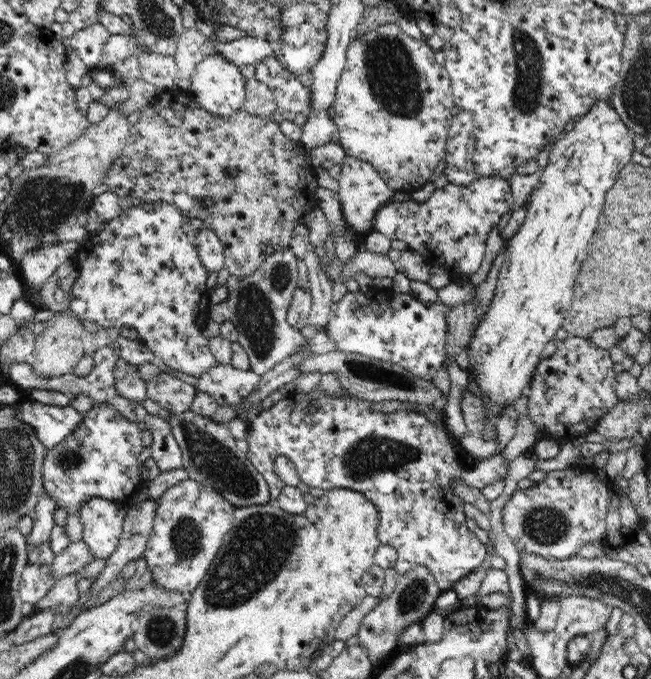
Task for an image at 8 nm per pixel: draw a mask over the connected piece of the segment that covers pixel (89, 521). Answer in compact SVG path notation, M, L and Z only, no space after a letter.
M94 498L78 512L83 526L82 539L94 558L107 559L118 546L130 504Z

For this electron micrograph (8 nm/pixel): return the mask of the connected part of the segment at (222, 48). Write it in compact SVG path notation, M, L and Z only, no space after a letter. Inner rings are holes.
M266 36L240 38L234 42L218 42L213 39L215 52L223 56L228 62L234 66L242 66L242 64L257 65L263 58L274 56L273 45L269 44Z

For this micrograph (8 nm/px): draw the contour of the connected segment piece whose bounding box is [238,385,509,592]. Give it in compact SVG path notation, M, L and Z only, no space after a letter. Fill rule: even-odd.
M319 385L306 394L290 389L285 399L279 400L267 410L263 410L260 404L252 405L238 416L246 420L250 430L246 436L246 458L268 483L271 502L276 503L276 496L286 486L274 472L274 461L278 456L286 456L290 462L294 462L300 481L315 494L342 488L368 497L368 501L380 513L377 528L380 544L388 544L397 550L394 568L398 575L406 575L416 564L421 564L434 575L440 591L444 592L452 589L456 582L474 570L483 569L489 559L489 549L487 544L480 543L476 535L466 527L466 502L452 492L452 482L462 482L481 490L497 479L505 479L509 466L501 454L469 461L456 439L450 438L444 422L436 424L417 411L408 409L382 413L373 410L370 401L351 395L324 395L319 394L319 391Z

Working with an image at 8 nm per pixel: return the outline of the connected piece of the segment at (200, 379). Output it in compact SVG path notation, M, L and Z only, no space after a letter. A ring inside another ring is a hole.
M215 363L214 366L208 368L208 372L194 376L193 383L196 385L197 390L209 394L218 406L240 406L242 400L252 394L252 390L258 386L261 376L252 372L251 370L238 370L230 364Z

